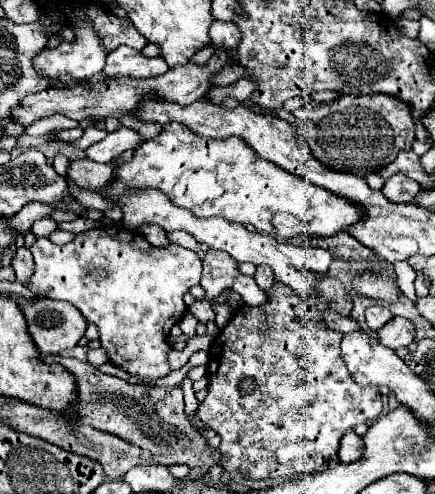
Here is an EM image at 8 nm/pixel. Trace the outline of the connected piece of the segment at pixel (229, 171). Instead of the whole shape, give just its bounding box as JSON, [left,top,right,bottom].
[108,123,362,239]

